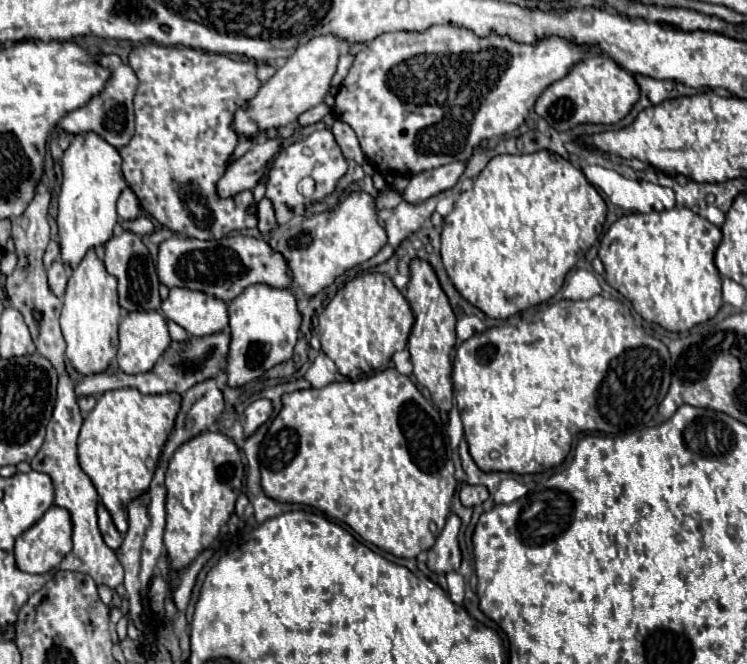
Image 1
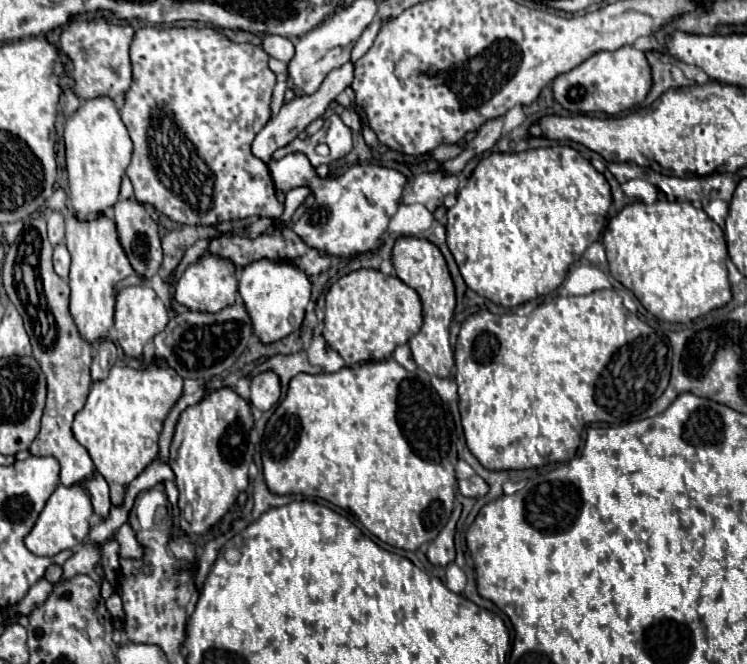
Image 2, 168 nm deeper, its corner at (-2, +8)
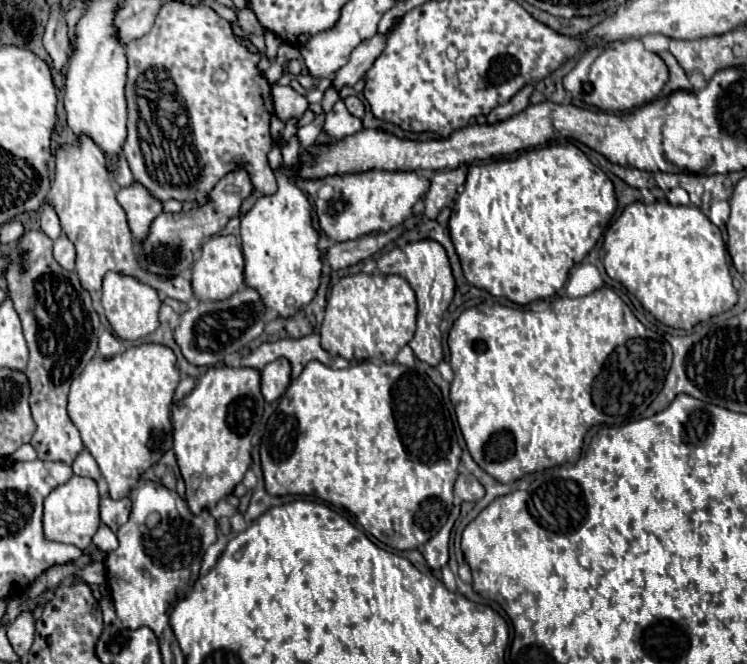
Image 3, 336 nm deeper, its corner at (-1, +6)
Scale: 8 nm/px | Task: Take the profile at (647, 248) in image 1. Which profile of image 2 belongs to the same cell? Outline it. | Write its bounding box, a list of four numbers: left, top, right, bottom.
[603,201,731,323]

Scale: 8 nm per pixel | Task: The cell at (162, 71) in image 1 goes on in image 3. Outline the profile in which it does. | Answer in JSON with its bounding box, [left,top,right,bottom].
[122,1,276,215]

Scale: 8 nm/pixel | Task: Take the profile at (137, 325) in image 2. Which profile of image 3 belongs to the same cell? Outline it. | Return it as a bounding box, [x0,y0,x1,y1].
[102,273,160,341]

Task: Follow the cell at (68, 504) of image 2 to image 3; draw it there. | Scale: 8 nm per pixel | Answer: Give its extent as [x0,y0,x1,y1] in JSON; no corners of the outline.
[44,475,100,549]

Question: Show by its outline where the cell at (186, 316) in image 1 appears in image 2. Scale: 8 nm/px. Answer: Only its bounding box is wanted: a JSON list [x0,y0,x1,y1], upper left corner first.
[175,253,237,313]

